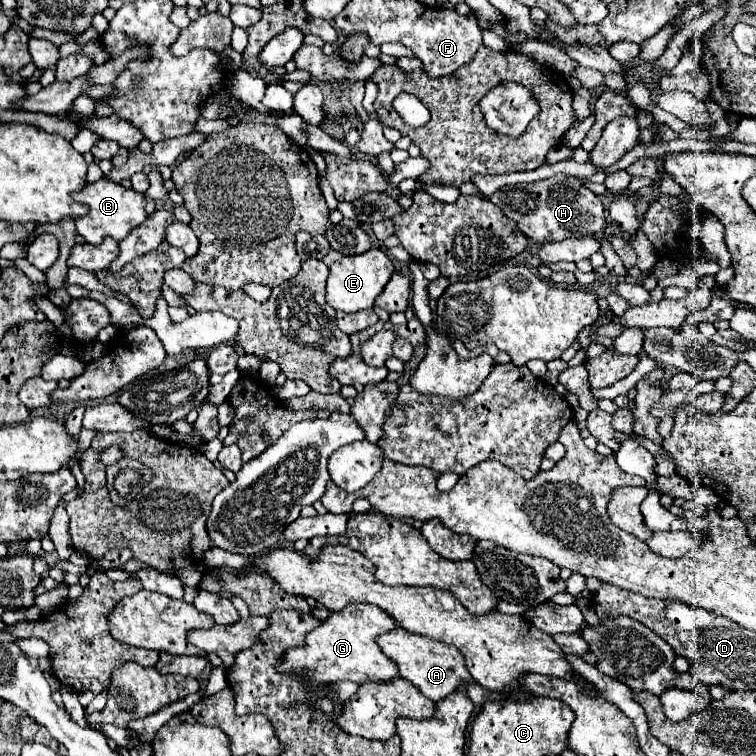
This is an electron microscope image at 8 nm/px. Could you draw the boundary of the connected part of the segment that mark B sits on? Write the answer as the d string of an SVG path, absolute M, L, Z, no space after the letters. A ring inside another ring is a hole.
M100 178L94 184L86 184L84 190L72 194L72 198L76 198L76 202L88 206L88 214L84 218L76 218L76 232L88 242L88 244L100 244L106 236L114 238L114 240L122 240L134 226L142 224L146 220L146 202L144 196L134 192L132 188L124 188L122 184L116 184L108 178Z

